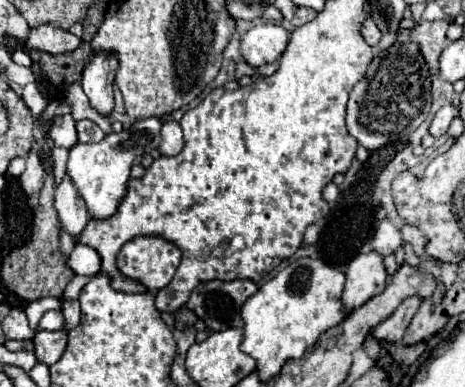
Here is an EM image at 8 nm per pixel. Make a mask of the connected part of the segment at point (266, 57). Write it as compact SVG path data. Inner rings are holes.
M260 24L240 38L240 54L252 68L272 64L288 46L290 34L280 24Z

